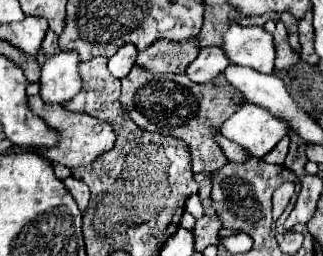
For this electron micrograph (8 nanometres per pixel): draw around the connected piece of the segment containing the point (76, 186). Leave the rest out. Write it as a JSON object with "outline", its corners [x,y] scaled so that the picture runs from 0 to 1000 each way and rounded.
{"outline":[[[226,688],[201,695],[201,703],[195,703],[195,719],[201,719],[201,734],[226,758],[226,773],[238,781],[245,820],[257,828],[257,820],[269,813],[269,797],[276,797],[276,734],[269,734],[251,703],[238,703],[238,695],[226,695]]]}

